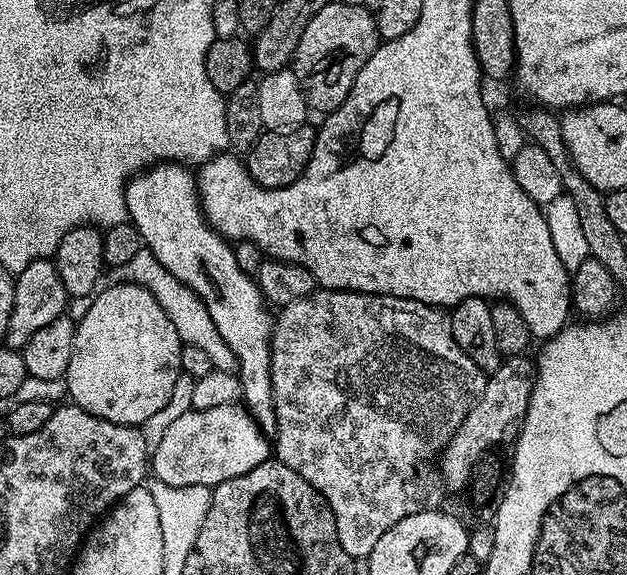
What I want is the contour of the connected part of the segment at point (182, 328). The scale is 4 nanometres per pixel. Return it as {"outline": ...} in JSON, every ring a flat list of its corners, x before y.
{"outline":[[143,248,139,252,135,252,135,257,128,264,112,267,108,271,107,278,113,284,135,282,137,285,147,288,151,292,151,296,155,296,155,300,159,300,159,308,163,308,167,312,167,320,171,320,171,324,175,324,175,332,179,332,184,345,194,346,200,348,202,352,207,352,207,356,211,356,214,370,236,371,237,358,231,352,231,348,227,348,223,336,219,336,219,328,215,328,215,320,211,320,203,300,199,300,199,296,195,292,191,292,191,288,187,288,185,284,175,280,175,276,171,276,171,272,167,272,167,268,163,268,163,264,159,264,159,260,155,260,155,256,150,250]]}

